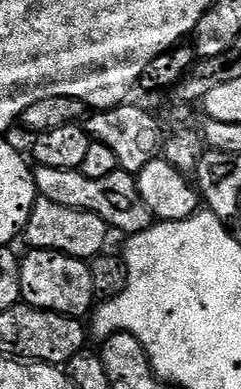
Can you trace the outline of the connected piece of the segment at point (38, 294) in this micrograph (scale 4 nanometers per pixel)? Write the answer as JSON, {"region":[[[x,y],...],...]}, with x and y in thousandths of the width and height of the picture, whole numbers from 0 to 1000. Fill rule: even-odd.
{"region":[[[124,640],[116,650],[108,663],[83,666],[87,761],[100,784],[290,812],[353,812],[390,794],[378,699],[357,666],[299,663],[224,643]]]}

